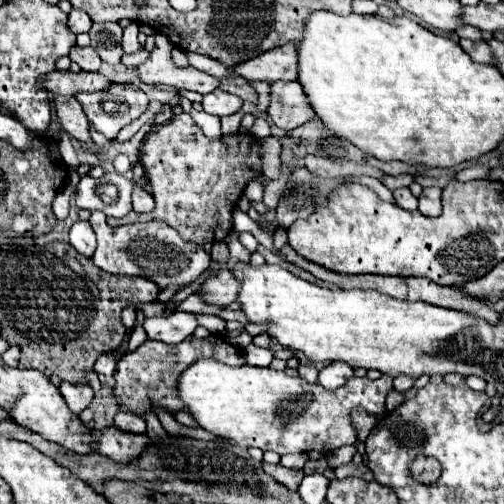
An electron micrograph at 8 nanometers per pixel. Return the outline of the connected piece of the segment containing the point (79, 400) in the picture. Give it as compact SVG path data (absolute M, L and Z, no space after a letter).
M62 381L58 389L60 389L60 393L62 393L62 397L64 397L66 405L68 405L68 409L70 409L74 415L78 415L80 411L84 411L84 409L90 405L92 397L94 397L92 389L90 389L88 385L80 385L80 383Z

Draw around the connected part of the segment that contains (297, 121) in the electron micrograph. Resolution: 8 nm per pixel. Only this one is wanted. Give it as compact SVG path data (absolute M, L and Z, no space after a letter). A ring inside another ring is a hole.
M274 81L270 83L270 107L268 117L284 131L296 129L310 121L314 111L298 81Z

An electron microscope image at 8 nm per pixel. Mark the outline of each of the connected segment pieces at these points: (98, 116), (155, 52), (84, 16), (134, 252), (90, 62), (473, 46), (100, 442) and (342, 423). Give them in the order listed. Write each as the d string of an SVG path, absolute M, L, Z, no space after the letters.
M112 85L112 91L76 95L90 125L114 139L120 129L136 121L148 109L148 95L132 85Z
M156 33L156 47L152 49L152 55L134 69L138 79L154 87L168 85L174 89L190 89L198 93L210 93L218 87L218 79L208 73L202 73L194 67L176 67L172 61L172 49L174 45L170 39L166 39L162 33Z
M78 9L70 11L70 15L68 15L68 29L72 33L76 33L76 35L78 33L88 33L90 27L92 27L92 19L90 19L88 13L78 11Z
M92 211L90 225L98 239L92 263L104 269L106 273L146 277L160 289L168 289L168 287L186 287L194 283L210 267L210 253L206 253L202 247L194 243L184 241L178 235L178 231L166 227L166 223L158 223L158 219L146 223L128 223L120 227L110 227L102 211Z
M74 47L68 55L74 63L82 67L82 71L98 71L100 69L100 57L92 47Z
M460 39L460 47L470 55L472 61L476 63L492 63L494 57L490 53L490 47L486 41L470 41L470 39Z
M106 427L94 441L94 449L102 455L108 455L114 461L128 463L136 455L142 453L144 445L150 443L148 435L136 435L136 433L126 433L112 427Z
M198 359L178 377L178 395L186 405L186 411L198 421L198 425L216 437L238 443L244 447L258 447L262 451L274 451L278 455L286 453L332 453L342 445L352 445L356 441L356 429L352 425L352 409L362 407L368 415L378 415L386 409L384 401L392 389L392 377L382 375L380 379L352 377L346 385L336 391L328 391L318 383L306 383L300 377L288 377L284 371L274 371L270 367L230 367L218 359Z

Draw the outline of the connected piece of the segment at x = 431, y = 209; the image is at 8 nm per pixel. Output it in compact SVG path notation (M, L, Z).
M426 187L422 191L422 195L418 197L418 203L420 203L418 209L424 215L436 217L438 213L442 213L442 189L440 187Z

